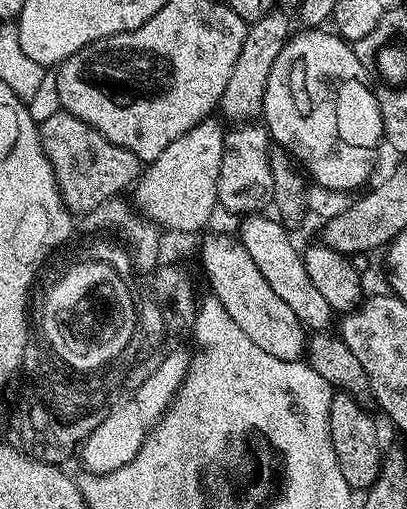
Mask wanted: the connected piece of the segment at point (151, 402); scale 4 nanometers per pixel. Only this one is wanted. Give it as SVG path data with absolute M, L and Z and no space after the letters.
M188 352L173 353L173 357L165 361L161 371L152 375L135 393L135 399L128 401L128 405L125 405L125 409L121 409L121 413L117 413L117 417L113 417L113 421L105 421L105 425L101 425L101 429L97 429L97 433L93 433L91 438L87 439L87 447L79 452L79 459L86 465L84 468L88 472L110 473L131 463L131 459L139 455L147 435L160 423L161 418L176 399L177 392L181 390L190 360Z

